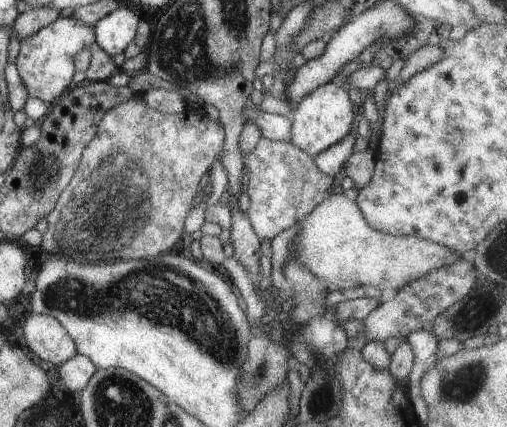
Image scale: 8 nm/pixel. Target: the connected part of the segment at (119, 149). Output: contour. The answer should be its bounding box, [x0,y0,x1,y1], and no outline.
[41,93,225,264]

